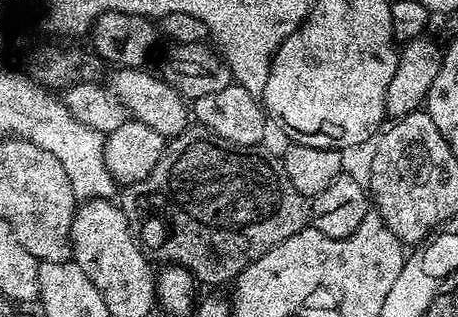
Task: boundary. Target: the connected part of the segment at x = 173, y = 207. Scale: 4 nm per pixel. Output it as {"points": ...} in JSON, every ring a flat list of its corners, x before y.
{"points":[[185,129,179,135,171,138,165,144,162,156,156,162,156,167,152,169,145,180,137,184,136,191,138,191,139,197,142,198,142,211,146,214,146,220,142,223,140,239,147,252,151,253,151,251,154,251,155,257,160,261,159,264,183,267,184,270,189,271,194,276,199,284,226,282,229,284,231,281,237,280,240,272,248,265,252,265,252,261,256,261,261,255,268,253,273,247,280,245,288,237,300,233,303,227,307,226,308,199,307,196,296,193,296,189,292,189,292,181,288,181,281,162,274,160,273,163,268,156,261,155,261,150,238,147,235,143,224,141,220,136,214,135,208,130,197,130,191,131,191,129]]}

